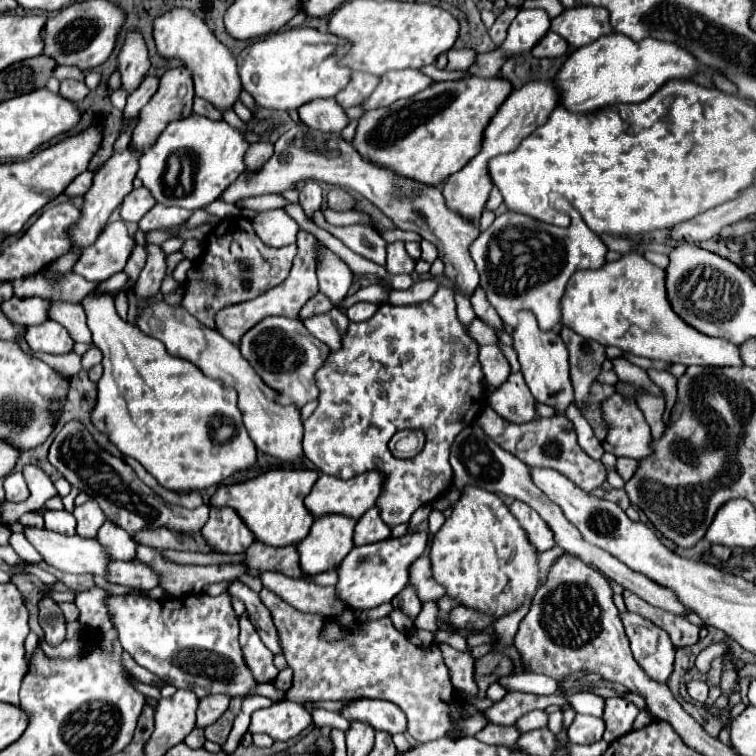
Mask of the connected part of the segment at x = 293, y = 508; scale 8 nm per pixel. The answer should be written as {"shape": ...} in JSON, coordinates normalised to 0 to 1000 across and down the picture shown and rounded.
{"shape":[[[356,622],[335,635],[298,643],[292,640],[276,661],[282,672],[306,672],[316,680],[324,696],[335,704],[340,717],[361,725],[396,720],[406,709],[414,688],[406,672],[401,672],[401,656],[411,648],[419,635],[419,624],[411,622]]]}

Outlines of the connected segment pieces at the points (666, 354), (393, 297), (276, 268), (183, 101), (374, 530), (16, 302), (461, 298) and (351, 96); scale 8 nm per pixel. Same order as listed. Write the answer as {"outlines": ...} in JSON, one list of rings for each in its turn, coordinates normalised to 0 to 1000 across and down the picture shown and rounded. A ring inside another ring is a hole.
{"outlines":[[[[827,336],[816,347],[803,347],[800,352],[790,357],[763,357],[753,376],[750,386],[745,392],[745,421],[742,429],[758,434],[771,447],[782,447],[795,452],[798,458],[816,458],[827,466],[835,466],[840,471],[864,474],[864,476],[880,476],[880,479],[898,479],[906,484],[922,481],[922,484],[985,484],[978,474],[978,458],[962,452],[959,447],[938,447],[903,423],[896,421],[896,415],[888,410],[888,402],[882,399],[882,389],[877,381],[877,365],[880,357],[864,352],[856,347],[848,336]]],[[[562,368],[562,370],[549,373],[538,384],[517,384],[515,386],[515,399],[517,402],[552,402],[552,399],[567,397],[575,384],[578,384],[578,370],[575,368]]],[[[324,286],[298,288],[271,315],[266,339],[255,347],[253,357],[247,360],[247,384],[239,405],[247,407],[247,413],[253,413],[266,429],[284,434],[282,421],[290,407],[313,402],[321,397],[332,397],[353,386],[356,381],[372,376],[385,357],[385,347],[390,336],[393,336],[393,323],[374,325],[372,331],[348,323],[343,312],[337,312],[337,304],[329,288]],[[308,320],[316,323],[319,333],[303,333],[303,325]]],[[[242,87],[221,93],[210,106],[210,119],[205,122],[205,127],[197,132],[197,138],[187,146],[187,151],[181,156],[181,167],[176,172],[171,196],[173,198],[197,198],[208,188],[210,175],[216,175],[221,169],[224,159],[242,156],[253,148],[250,132],[255,132],[255,127],[258,124],[255,124],[255,116],[253,116],[253,95],[247,95],[247,90],[242,90]]],[[[491,672],[472,688],[467,717],[472,722],[491,720],[491,717],[501,717],[507,712],[515,712],[515,706],[517,706],[517,698],[501,685],[501,675]]],[[[17,392],[15,397],[4,399],[4,413],[15,418],[15,423],[30,429],[30,431],[46,431],[57,429],[65,423],[65,407],[67,397],[54,394],[54,392],[41,392],[41,394],[22,394]]],[[[606,388],[602,392],[602,397],[604,402],[604,415],[607,423],[610,423],[611,429],[620,430],[630,421],[622,394],[611,388]]],[[[467,95],[464,98],[464,108],[459,111],[459,116],[454,116],[443,127],[443,132],[454,143],[478,138],[478,135],[483,135],[493,124],[493,119],[499,116],[499,111],[501,111],[501,101],[485,101],[483,95]]]]}

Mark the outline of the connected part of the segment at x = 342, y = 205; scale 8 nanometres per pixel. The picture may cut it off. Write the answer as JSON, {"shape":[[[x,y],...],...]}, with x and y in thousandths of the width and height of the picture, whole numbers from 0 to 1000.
{"shape":[[[440,249],[435,254],[435,272],[440,278],[462,278],[467,272],[467,262],[454,249]]]}

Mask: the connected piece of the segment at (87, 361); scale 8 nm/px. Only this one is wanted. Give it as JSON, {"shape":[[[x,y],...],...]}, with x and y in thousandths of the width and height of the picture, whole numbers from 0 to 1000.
{"shape":[[[120,460],[120,463],[115,463],[112,468],[110,468],[110,487],[112,489],[118,489],[118,487],[123,487],[126,481],[131,481],[134,479],[134,474],[136,474],[136,468],[131,466],[131,460]]]}

